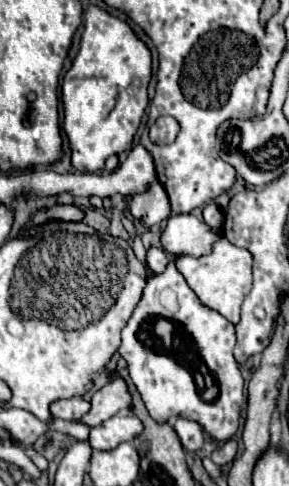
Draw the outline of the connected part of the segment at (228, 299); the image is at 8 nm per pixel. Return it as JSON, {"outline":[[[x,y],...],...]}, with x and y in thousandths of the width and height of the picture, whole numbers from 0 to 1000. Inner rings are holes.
{"outline":[[[765,488],[765,496],[737,504],[737,521],[709,529],[619,529],[612,533],[619,558],[633,562],[647,586],[682,603],[696,623],[758,640],[799,665],[827,660],[827,632],[841,623],[841,611],[869,599],[869,582],[875,582],[869,541],[875,541],[875,525],[855,512],[813,508],[779,488]]]}

